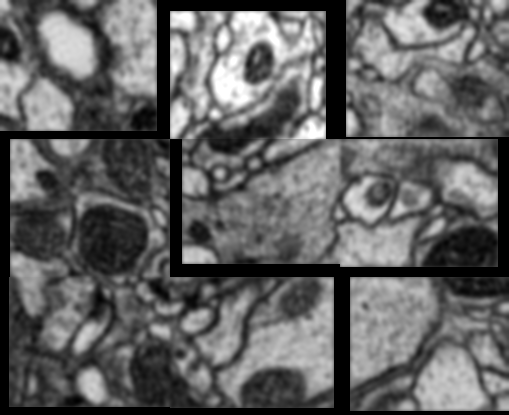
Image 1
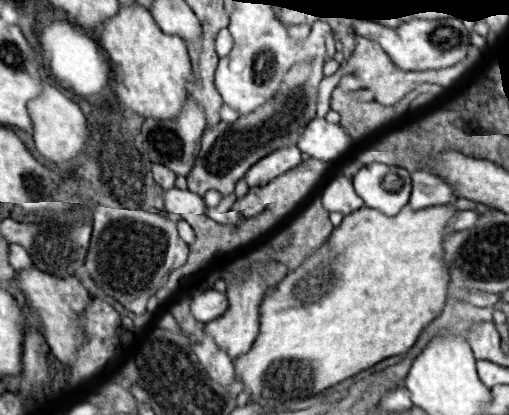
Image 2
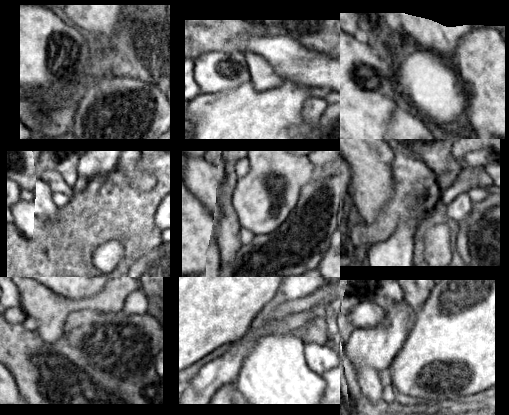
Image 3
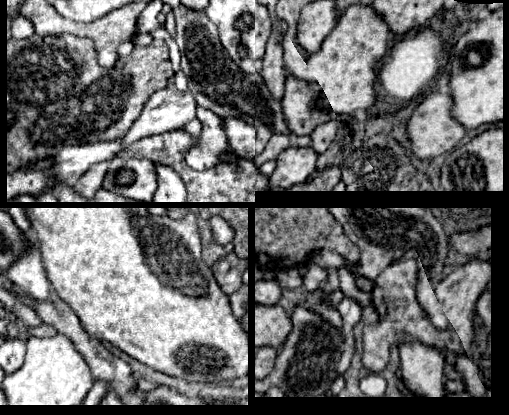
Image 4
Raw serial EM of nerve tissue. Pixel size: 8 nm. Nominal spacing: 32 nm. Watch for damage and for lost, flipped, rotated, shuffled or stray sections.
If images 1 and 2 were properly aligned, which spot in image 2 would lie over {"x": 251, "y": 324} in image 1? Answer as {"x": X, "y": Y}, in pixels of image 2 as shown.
{"x": 263, "y": 311}

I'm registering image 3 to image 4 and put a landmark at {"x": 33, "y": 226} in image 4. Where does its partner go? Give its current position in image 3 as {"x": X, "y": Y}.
{"x": 304, "y": 122}

